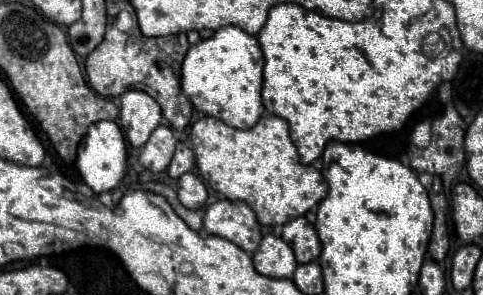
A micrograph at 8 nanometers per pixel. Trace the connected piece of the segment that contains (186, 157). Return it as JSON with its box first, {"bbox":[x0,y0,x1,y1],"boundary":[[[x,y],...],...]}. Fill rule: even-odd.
{"bbox":[167,143,195,179],"boundary":[[[177,143],[177,151],[175,151],[173,161],[171,161],[169,169],[167,169],[169,177],[171,177],[171,179],[179,179],[183,173],[191,171],[193,165],[195,165],[195,155],[193,155],[193,151],[187,149],[183,143]]]}

